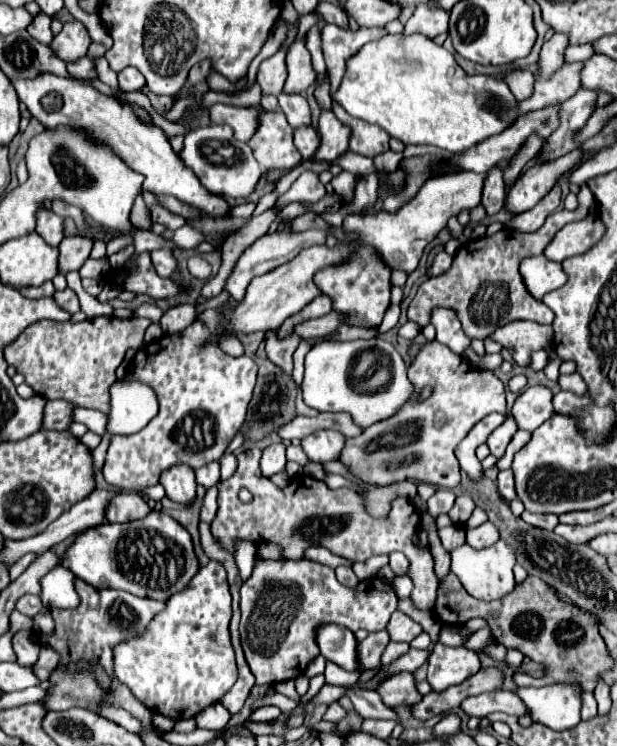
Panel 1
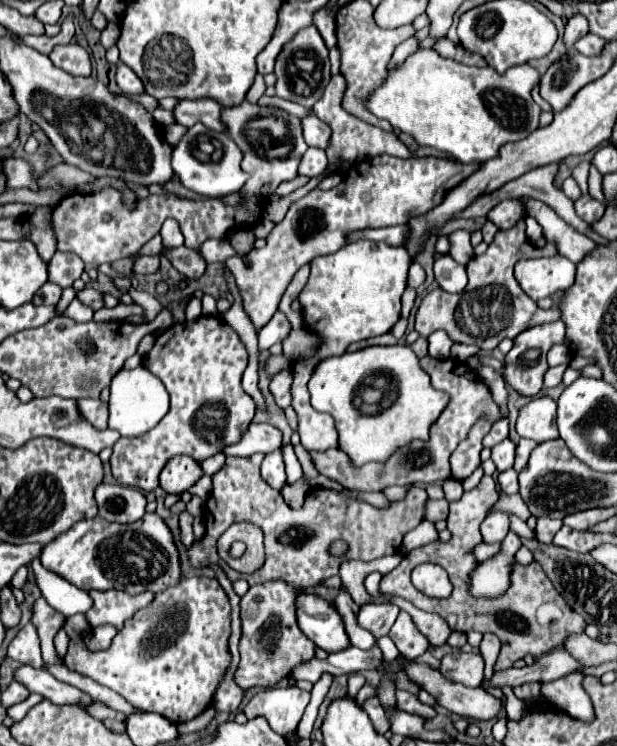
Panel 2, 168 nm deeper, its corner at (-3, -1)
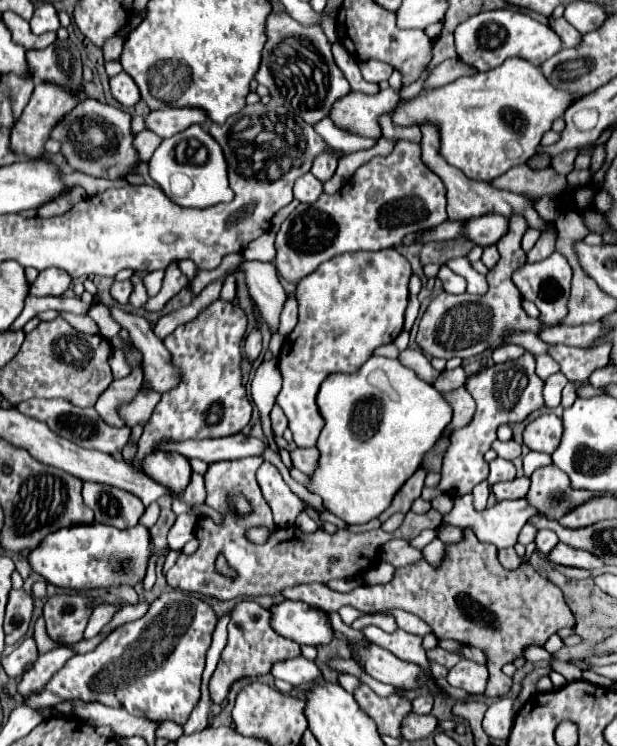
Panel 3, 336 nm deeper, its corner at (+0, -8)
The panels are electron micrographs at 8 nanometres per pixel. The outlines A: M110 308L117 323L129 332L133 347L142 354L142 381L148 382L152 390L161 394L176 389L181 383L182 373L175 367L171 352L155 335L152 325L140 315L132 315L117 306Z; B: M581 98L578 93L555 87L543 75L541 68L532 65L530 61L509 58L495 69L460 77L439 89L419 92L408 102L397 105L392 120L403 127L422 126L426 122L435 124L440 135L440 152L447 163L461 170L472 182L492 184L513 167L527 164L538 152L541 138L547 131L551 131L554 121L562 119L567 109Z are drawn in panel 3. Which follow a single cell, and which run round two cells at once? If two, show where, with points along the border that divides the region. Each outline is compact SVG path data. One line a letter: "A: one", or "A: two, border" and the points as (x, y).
A: one
B: one

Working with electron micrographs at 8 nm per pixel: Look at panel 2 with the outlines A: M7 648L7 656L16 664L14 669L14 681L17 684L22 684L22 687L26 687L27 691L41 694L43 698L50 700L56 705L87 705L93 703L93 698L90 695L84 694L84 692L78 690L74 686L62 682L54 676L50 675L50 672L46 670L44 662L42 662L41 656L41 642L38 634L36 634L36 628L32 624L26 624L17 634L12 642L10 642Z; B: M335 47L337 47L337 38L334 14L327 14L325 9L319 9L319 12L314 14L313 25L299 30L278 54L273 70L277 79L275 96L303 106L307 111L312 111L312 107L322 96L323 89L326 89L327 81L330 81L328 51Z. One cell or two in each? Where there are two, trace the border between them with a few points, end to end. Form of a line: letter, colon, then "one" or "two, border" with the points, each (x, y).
A: two, border (16, 665), (28, 664), (37, 668), (44, 667)
B: two, border (313, 24), (321, 37), (328, 49)

